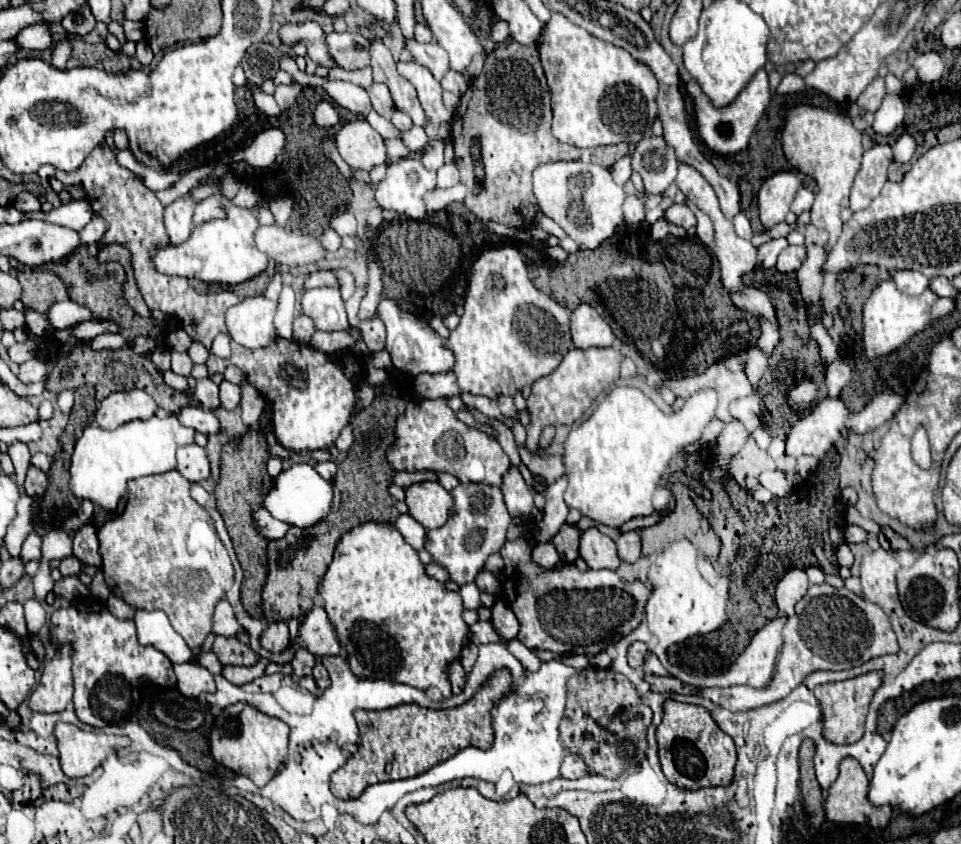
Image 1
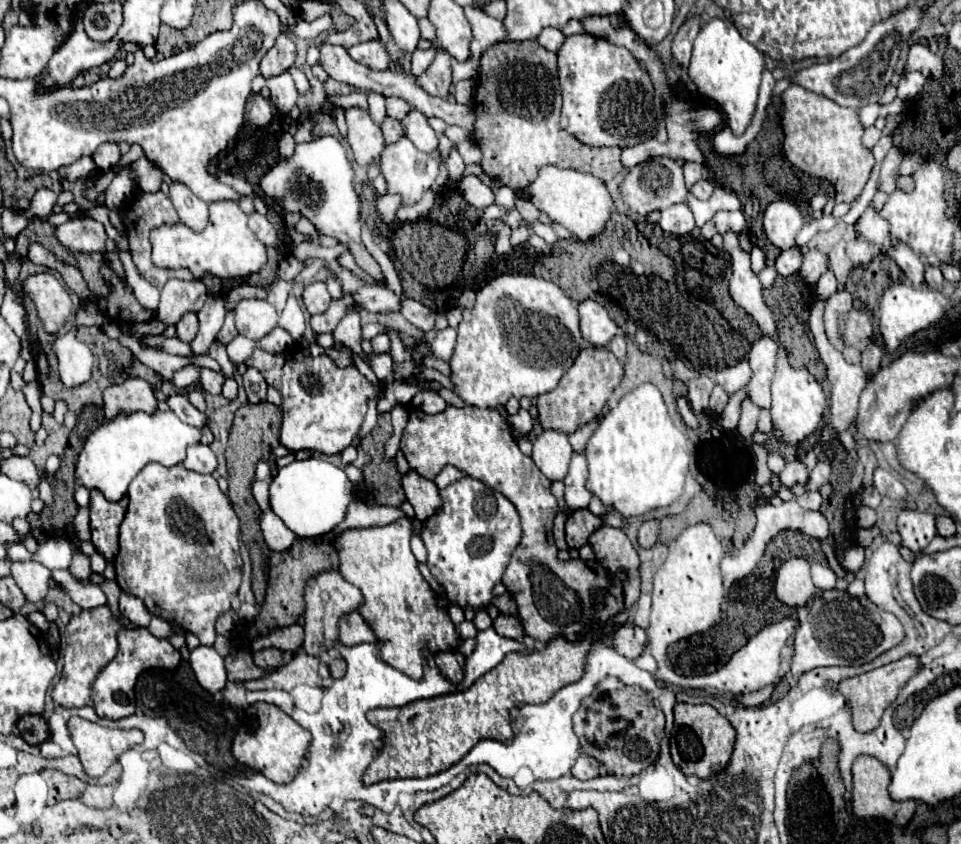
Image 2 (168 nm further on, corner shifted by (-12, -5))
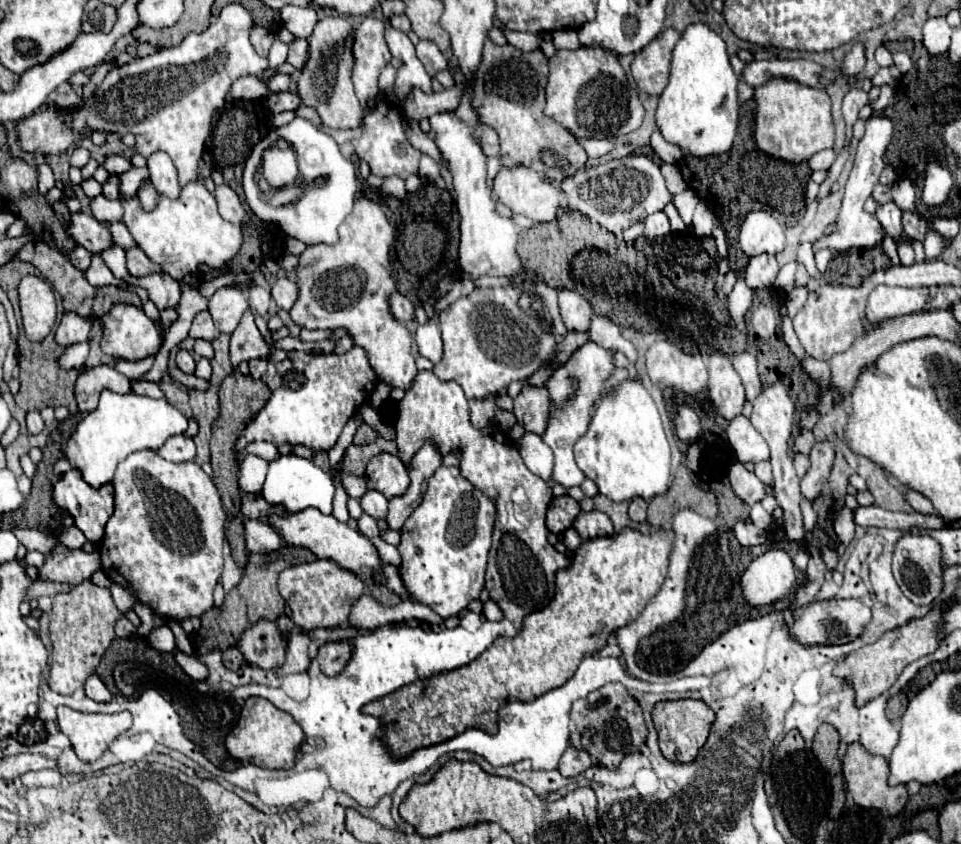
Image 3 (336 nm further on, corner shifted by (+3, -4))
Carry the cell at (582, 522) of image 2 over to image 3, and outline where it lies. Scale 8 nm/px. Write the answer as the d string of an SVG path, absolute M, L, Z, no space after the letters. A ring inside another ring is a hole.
M563 494L553 498L553 508L547 512L547 528L553 534L563 534L567 528L571 528L575 516L581 512L579 502L573 500L571 496Z

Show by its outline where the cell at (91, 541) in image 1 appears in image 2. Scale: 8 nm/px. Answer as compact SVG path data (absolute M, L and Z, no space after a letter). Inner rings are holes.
M96 489L92 491L92 501L90 501L92 543L106 561L114 561L118 553L118 527L124 521L126 509L128 509L126 497L118 503L110 503L104 499L100 491Z

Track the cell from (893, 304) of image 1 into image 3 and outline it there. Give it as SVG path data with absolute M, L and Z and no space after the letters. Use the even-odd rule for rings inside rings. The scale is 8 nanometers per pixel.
M877 286L867 298L867 318L877 324L887 318L913 314L925 308L929 300L927 288L901 288L901 286Z

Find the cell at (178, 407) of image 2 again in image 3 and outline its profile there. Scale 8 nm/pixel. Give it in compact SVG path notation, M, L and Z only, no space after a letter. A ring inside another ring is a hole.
M133 380L131 390L135 394L143 394L143 396L163 396L163 392L159 390L159 386L155 382L147 382L147 380Z

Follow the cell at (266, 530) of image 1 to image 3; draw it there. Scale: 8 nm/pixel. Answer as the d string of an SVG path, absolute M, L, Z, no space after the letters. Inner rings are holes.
M245 520L245 544L249 552L267 554L275 552L281 546L281 540L265 522Z

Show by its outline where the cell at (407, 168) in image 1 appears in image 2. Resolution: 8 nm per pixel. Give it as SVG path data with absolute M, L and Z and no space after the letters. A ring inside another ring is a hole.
M402 137L396 145L386 147L382 153L382 159L380 159L380 169L388 183L388 195L400 195L402 205L414 205L422 199L424 191L428 191L432 187L432 183L436 181L438 167L440 167L440 161L436 157L432 157L430 153L418 151L414 147L414 143L406 137Z

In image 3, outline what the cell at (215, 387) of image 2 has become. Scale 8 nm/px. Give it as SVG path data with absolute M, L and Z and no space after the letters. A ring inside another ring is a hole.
M179 350L177 356L175 356L175 362L177 362L177 366L179 366L185 374L193 374L195 362L193 362L193 356L191 356L187 350Z

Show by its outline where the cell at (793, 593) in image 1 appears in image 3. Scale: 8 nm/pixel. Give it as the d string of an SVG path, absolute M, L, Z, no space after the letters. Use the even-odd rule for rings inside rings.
M769 550L753 558L741 576L743 598L751 606L765 606L783 598L793 584L793 560L785 550Z

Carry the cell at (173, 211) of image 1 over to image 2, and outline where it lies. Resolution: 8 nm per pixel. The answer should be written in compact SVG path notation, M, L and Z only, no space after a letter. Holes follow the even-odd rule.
M172 183L170 199L178 211L182 225L190 227L196 233L208 225L208 203L200 201L200 197L196 197L186 185Z

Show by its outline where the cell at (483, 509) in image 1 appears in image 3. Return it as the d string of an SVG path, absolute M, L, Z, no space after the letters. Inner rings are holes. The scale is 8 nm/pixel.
M441 466L429 478L429 492L425 494L425 500L401 528L401 542L397 546L401 554L399 574L405 584L409 600L429 606L441 618L449 618L457 616L461 610L467 608L471 600L479 598L485 586L485 568L487 568L493 524L495 524L495 504L483 492L479 492L469 480L465 480L459 468Z

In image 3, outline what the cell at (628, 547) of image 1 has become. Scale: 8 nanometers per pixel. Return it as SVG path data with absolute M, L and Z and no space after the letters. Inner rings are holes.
M635 496L631 502L629 502L629 516L635 520L635 522L645 522L645 516L647 516L647 502L639 496Z

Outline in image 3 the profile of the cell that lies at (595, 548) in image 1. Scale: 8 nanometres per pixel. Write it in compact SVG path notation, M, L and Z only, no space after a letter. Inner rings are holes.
M591 510L591 512L579 512L573 520L573 528L579 532L581 538L597 538L597 536L611 536L613 522L605 512Z

